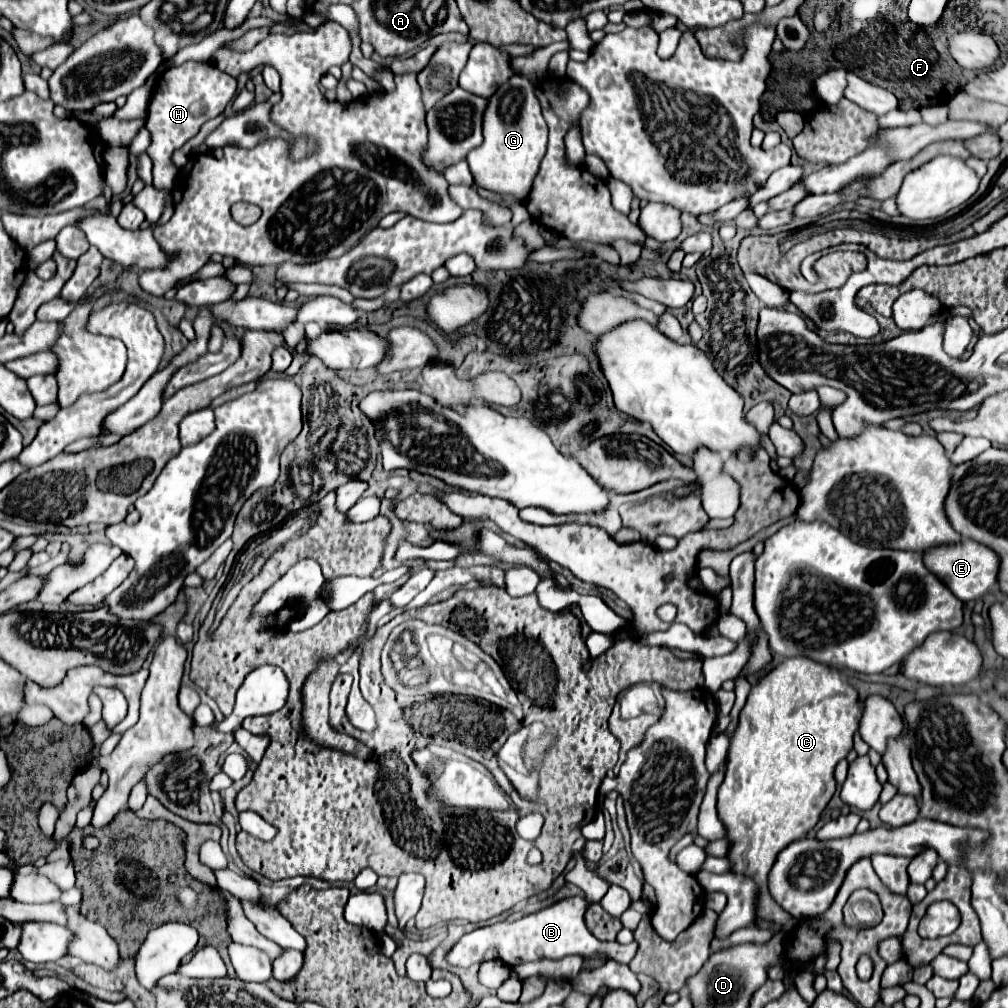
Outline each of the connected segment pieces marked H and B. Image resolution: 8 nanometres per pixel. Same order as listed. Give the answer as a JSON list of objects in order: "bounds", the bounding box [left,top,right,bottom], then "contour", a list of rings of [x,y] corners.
[{"bounds":[146,60,238,188],"contour":[[[190,60],[180,66],[164,70],[164,74],[156,82],[156,88],[150,100],[148,118],[146,118],[146,128],[152,138],[146,154],[150,156],[154,164],[154,186],[156,188],[174,186],[178,168],[170,160],[172,152],[178,150],[182,144],[186,144],[192,136],[196,136],[200,126],[206,120],[212,120],[224,112],[224,108],[236,94],[236,86],[238,86],[236,78],[218,70],[212,62]]]},{"bounds":[450,896,636,966],"contour":[[[572,896],[572,898],[564,898],[554,902],[552,906],[538,910],[534,914],[522,916],[516,922],[498,922],[492,926],[484,926],[474,930],[472,934],[466,934],[458,946],[454,946],[450,950],[450,960],[456,966],[468,966],[468,964],[476,964],[474,960],[468,960],[468,946],[476,946],[472,950],[472,954],[476,956],[476,952],[486,950],[488,946],[498,946],[500,948],[500,956],[504,960],[504,964],[514,964],[514,958],[518,960],[538,960],[538,958],[564,958],[568,954],[592,954],[596,950],[604,950],[612,960],[620,962],[620,964],[628,964],[634,954],[636,954],[636,946],[622,946],[618,942],[602,942],[596,936],[590,934],[590,930],[584,926],[584,912],[588,908],[588,902],[580,896]]]}]

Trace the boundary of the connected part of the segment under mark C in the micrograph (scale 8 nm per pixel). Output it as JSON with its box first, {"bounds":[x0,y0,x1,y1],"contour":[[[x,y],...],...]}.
{"bounds":[718,658,860,934],"contour":[[[788,658],[766,674],[748,694],[740,712],[738,728],[732,736],[728,750],[728,766],[724,782],[718,790],[718,818],[726,826],[726,838],[730,842],[726,858],[732,864],[732,874],[744,874],[758,884],[756,918],[772,922],[782,928],[784,934],[792,932],[800,920],[782,910],[768,894],[766,878],[778,856],[790,842],[804,838],[818,822],[822,810],[830,802],[836,780],[834,766],[846,758],[852,750],[852,736],[858,730],[860,702],[858,692],[848,686],[838,670],[830,670],[822,664],[814,664],[806,658]]]}

